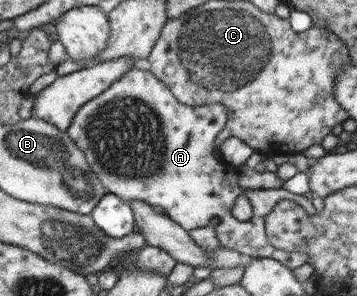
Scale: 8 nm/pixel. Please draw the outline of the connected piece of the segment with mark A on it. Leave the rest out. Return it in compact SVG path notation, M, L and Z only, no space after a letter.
M133 68L121 76L119 81L112 82L103 93L92 98L87 104L81 105L65 133L83 151L93 174L96 174L100 182L108 187L109 193L117 195L125 202L141 201L152 207L159 206L163 208L165 215L183 230L211 227L220 246L241 255L245 254L257 259L259 257L273 259L290 269L300 267L308 262L306 249L287 252L273 248L264 233L264 216L284 200L291 200L298 204L309 217L313 216L315 208L303 195L291 194L282 188L255 189L255 192L249 189L247 196L250 197L252 217L247 221L237 222L231 216L231 206L239 190L235 190L237 186L235 178L231 174L227 176L229 168L215 158L215 148L213 148L215 146L213 138L219 136L225 121L226 110L222 104L214 102L194 107L185 106L184 103L177 102L172 91L156 75Z

